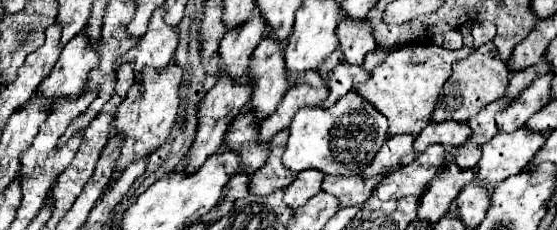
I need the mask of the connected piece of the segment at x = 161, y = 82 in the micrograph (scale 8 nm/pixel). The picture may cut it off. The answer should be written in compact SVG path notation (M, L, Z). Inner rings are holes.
M169 64L165 70L145 70L143 72L143 92L139 90L139 84L133 84L125 96L125 100L117 106L115 110L115 122L113 122L113 134L111 136L121 136L123 146L121 154L115 160L113 166L113 176L109 186L119 178L119 174L131 164L141 158L147 158L153 154L159 146L165 144L177 116L179 108L179 86L183 84L183 70L177 64Z

